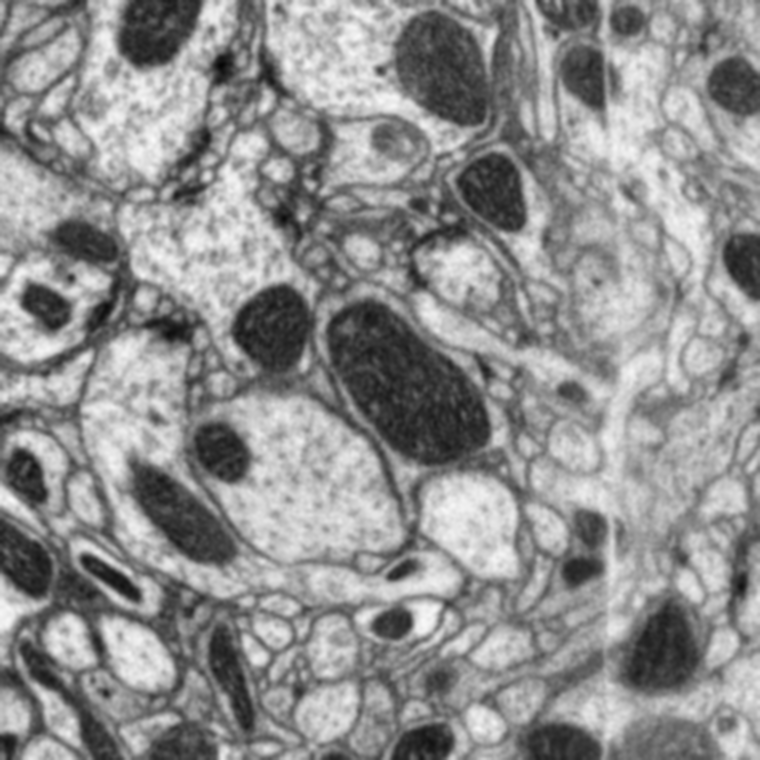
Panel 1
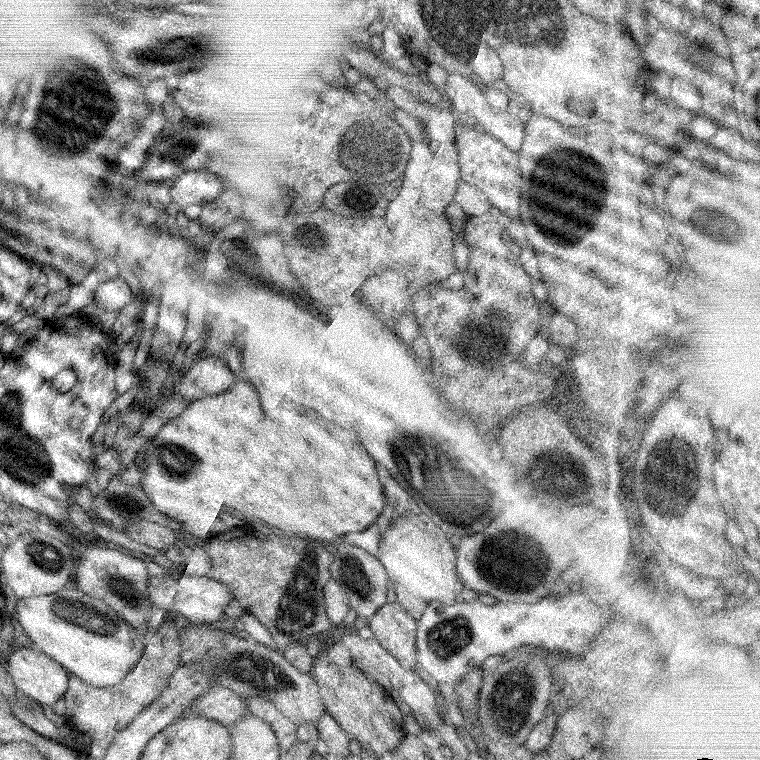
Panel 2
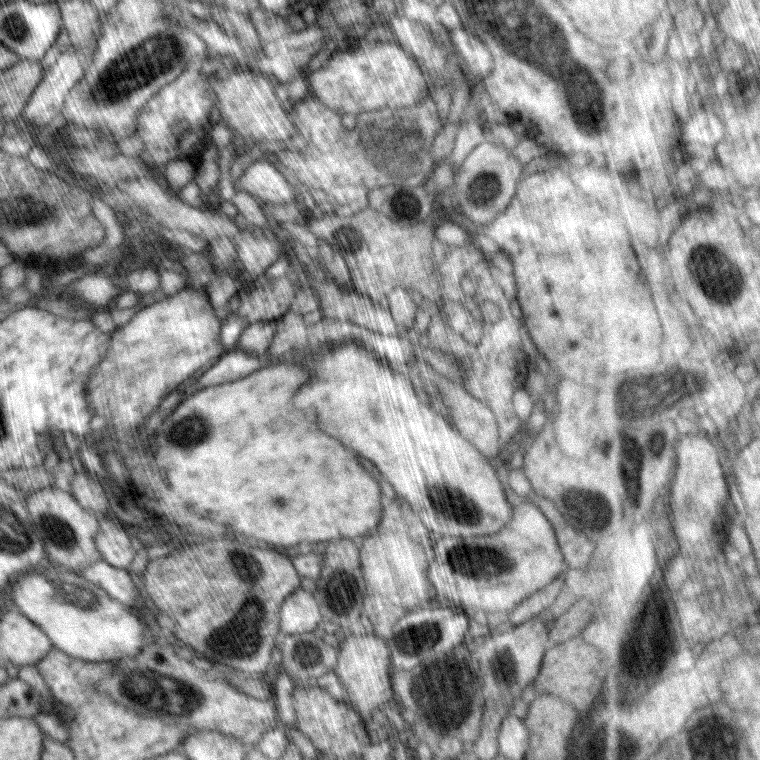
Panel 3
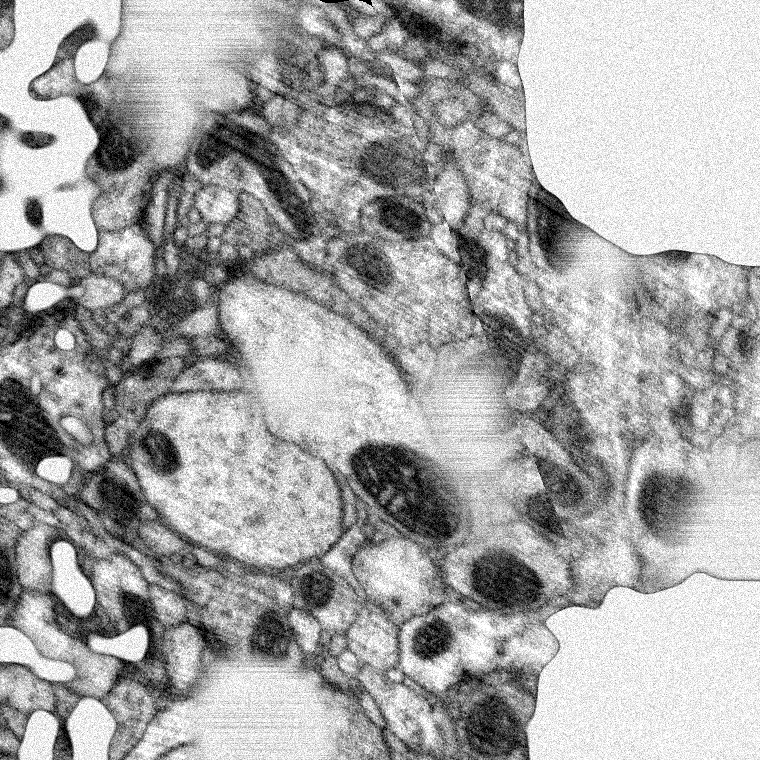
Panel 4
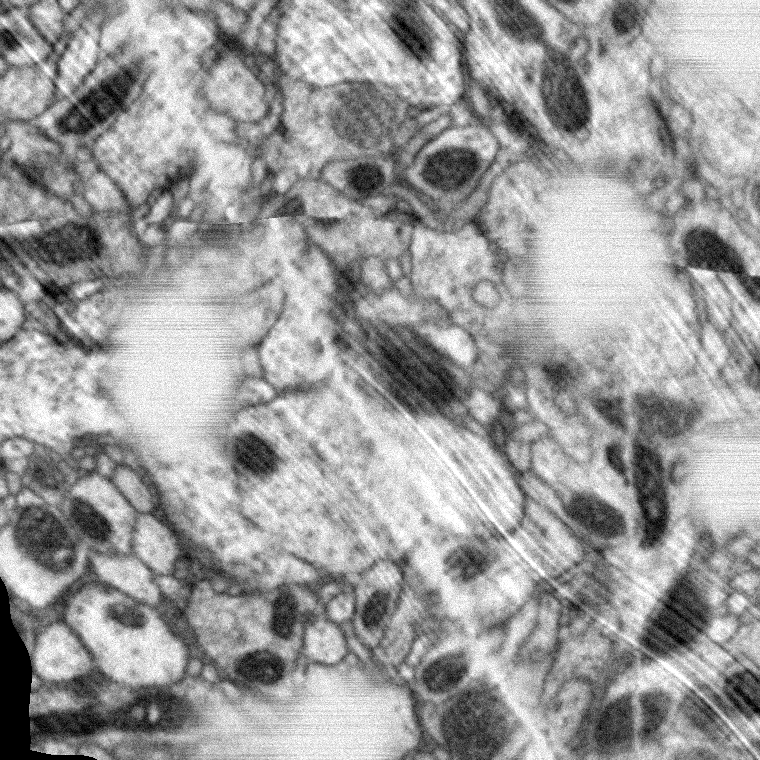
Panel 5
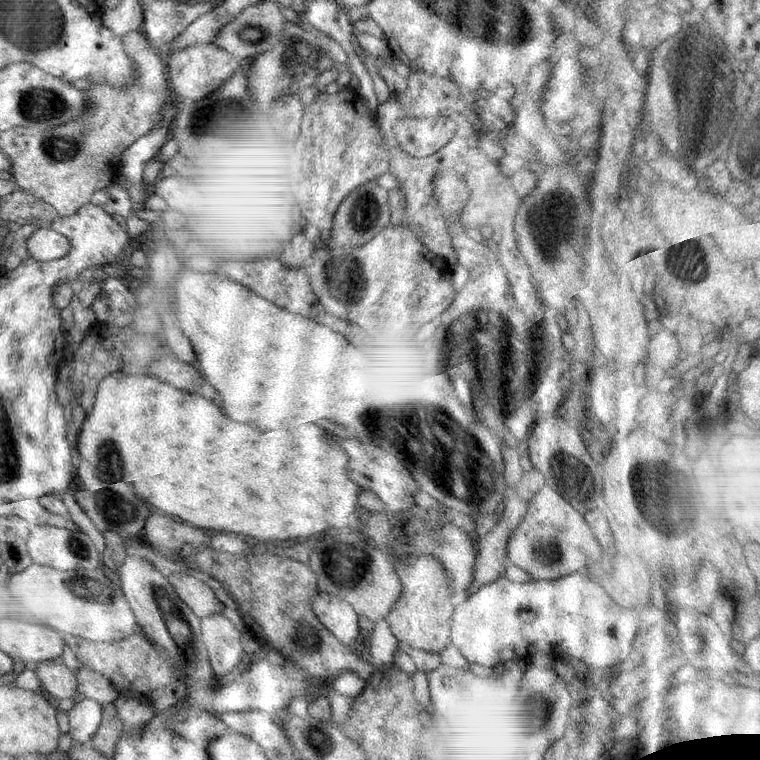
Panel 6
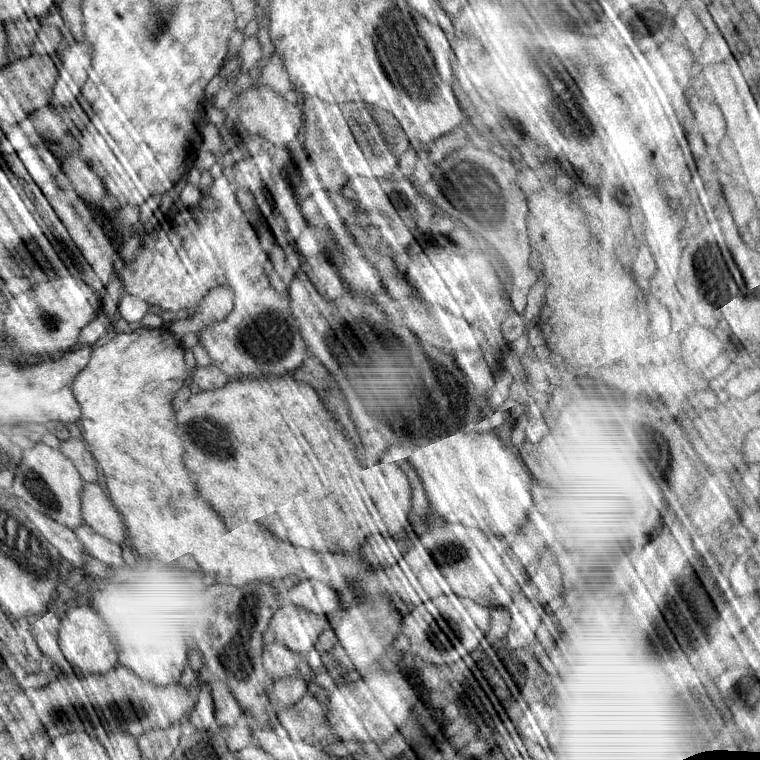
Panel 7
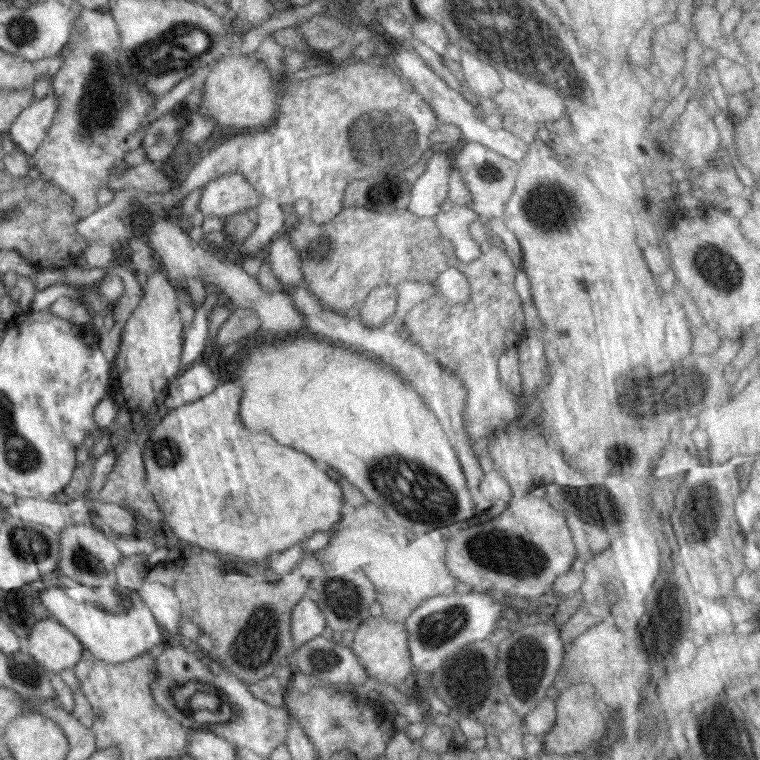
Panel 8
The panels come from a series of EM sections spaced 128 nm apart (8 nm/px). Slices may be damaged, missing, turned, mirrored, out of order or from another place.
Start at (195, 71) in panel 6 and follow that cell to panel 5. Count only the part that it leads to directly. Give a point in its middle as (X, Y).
(228, 83)

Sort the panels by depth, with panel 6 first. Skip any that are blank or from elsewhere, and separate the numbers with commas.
6, 4, 2, 8, 3, 5, 7, 1

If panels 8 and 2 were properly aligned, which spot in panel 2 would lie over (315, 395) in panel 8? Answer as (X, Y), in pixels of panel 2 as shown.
(351, 365)

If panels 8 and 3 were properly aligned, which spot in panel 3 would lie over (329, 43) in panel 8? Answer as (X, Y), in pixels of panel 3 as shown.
(324, 52)

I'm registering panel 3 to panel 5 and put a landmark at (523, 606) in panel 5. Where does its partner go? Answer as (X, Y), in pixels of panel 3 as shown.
(506, 605)

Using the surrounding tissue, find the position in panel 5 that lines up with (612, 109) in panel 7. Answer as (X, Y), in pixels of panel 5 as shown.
(596, 97)

